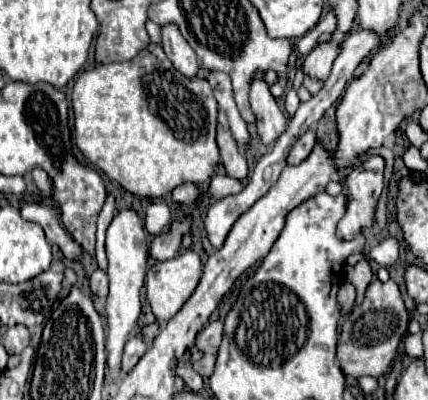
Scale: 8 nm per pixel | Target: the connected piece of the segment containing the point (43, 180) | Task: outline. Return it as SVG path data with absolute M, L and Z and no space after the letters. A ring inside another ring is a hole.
M34 168L32 178L34 178L34 182L36 182L36 186L38 186L40 194L42 194L42 198L50 198L52 192L50 192L50 178L48 178L48 174L42 168Z

